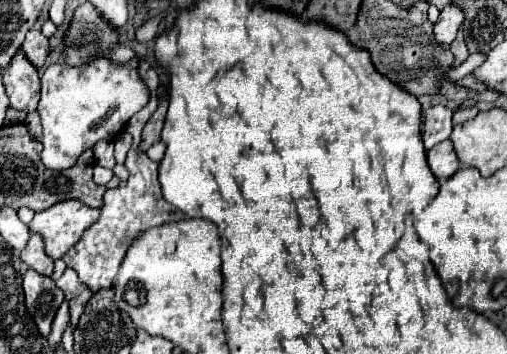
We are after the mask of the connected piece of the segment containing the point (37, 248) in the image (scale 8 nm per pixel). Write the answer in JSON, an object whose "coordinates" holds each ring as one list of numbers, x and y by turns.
{"coordinates":[[32,234,28,246,20,252,20,260,42,276,52,276,54,272,54,260,44,252,42,234]]}

